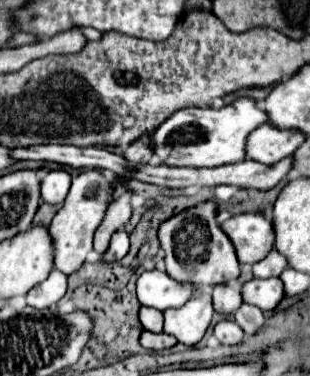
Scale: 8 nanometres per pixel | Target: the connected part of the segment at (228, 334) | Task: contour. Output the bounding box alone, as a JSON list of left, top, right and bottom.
[213,319,243,345]

